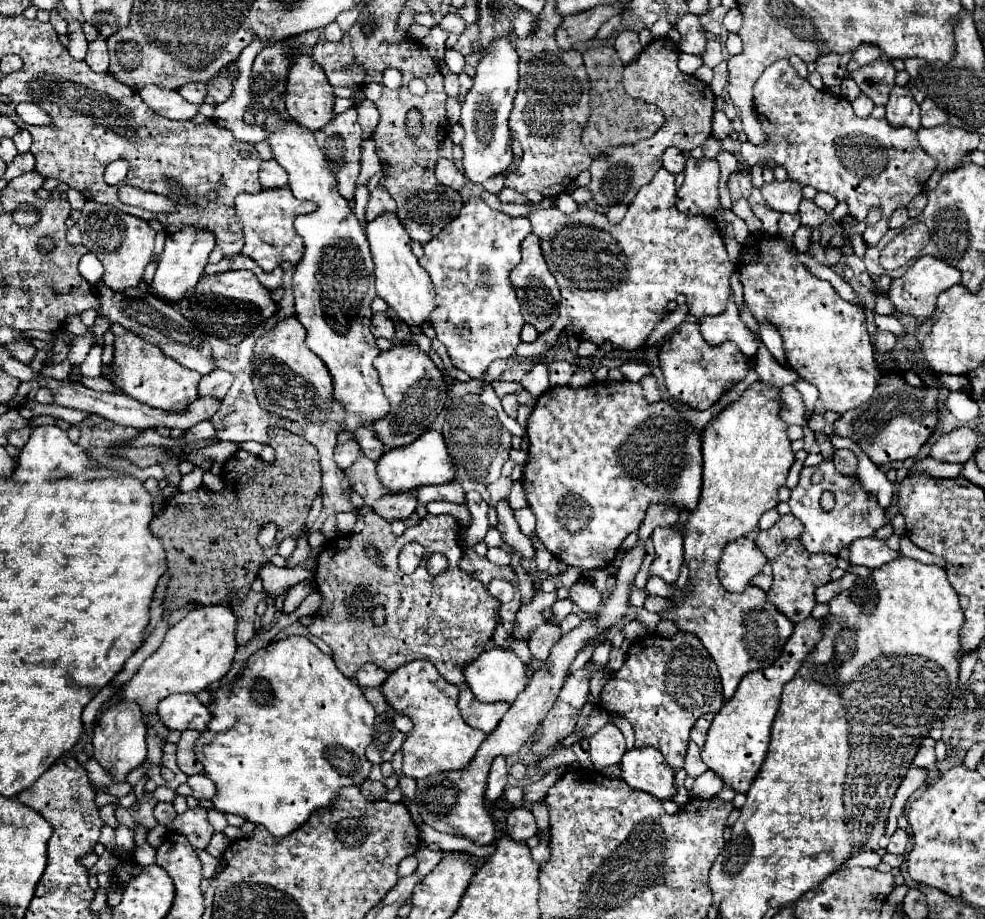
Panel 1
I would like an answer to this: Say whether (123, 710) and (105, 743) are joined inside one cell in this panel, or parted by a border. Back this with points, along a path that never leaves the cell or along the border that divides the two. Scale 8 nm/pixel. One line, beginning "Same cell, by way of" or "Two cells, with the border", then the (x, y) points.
Same cell, by way of (115, 736)

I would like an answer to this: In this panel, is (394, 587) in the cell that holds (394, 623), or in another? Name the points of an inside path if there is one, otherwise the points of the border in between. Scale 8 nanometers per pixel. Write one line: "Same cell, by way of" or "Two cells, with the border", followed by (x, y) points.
Same cell, by way of (393, 616)

